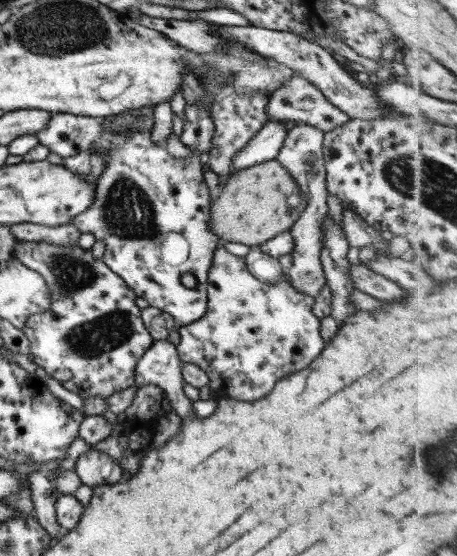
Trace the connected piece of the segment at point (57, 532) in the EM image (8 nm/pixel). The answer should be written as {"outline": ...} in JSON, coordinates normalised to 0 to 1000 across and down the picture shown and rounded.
{"outline":[[[88,844],[61,853],[66,863],[68,897],[74,905],[74,928],[101,950],[109,968],[133,968],[151,953],[138,951],[125,939],[120,910],[131,890],[129,881],[116,872]]]}

